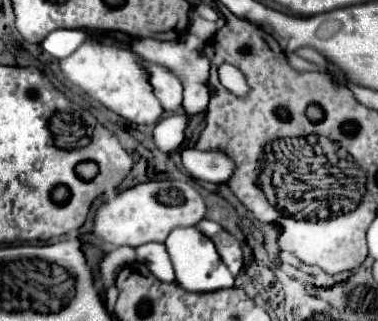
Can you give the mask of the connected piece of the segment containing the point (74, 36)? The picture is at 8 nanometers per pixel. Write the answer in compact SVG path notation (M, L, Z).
M57 29L57 31L53 31L53 33L49 33L45 37L45 41L41 43L41 47L49 55L53 55L55 59L63 59L63 57L71 55L87 39L89 39L87 31L79 31L79 29Z

